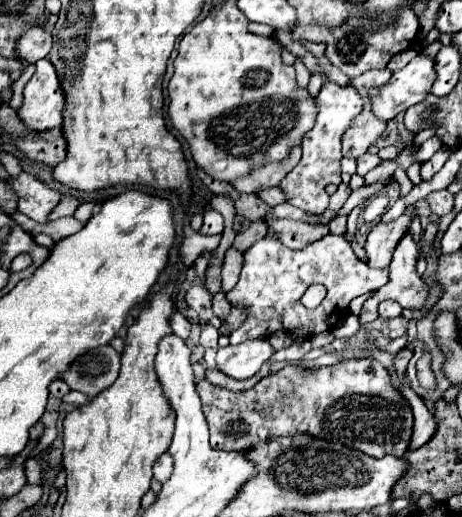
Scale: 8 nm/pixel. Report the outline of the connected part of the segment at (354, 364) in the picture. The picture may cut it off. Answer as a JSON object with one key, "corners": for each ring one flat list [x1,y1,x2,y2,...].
{"corners":[[368,357,368,359,350,359,350,361,342,361,342,363,336,363,332,367,312,367,312,369,306,369,306,367,294,367,294,365,288,365,284,369,280,369,278,373,274,375,268,375,264,379,260,379,252,389,246,389,246,391,230,391,230,389,224,389,224,387,216,387,212,385,208,379,202,379,196,383,196,391,204,403,204,415,208,419,208,425,210,425,210,445,214,449,222,449,222,451,248,451,252,449,254,445,258,443,266,443,270,439,276,439,276,437,290,437,290,435,296,435,296,433,306,433,306,435,314,435,318,439,330,439,330,441,340,441,342,445,346,447,352,447,352,449,358,449,370,457,384,457,384,455,394,455,394,457,402,457,402,453,406,453,406,447,408,447,408,441,410,441,410,427,412,427,412,415,410,415,410,405,406,403,406,399,402,399,400,391,392,387,390,383,390,375,388,371,382,367,382,363,378,363,376,359]]}

